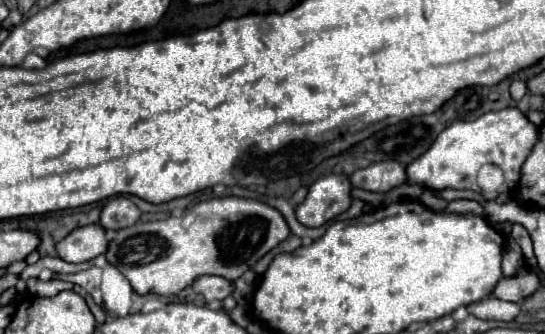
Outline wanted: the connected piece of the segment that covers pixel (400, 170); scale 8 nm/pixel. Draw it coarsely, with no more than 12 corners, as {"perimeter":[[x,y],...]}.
{"perimeter":[[372,163],[352,187],[386,193],[404,183],[402,163]]}

